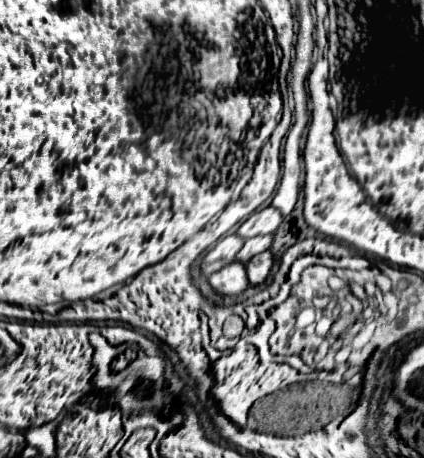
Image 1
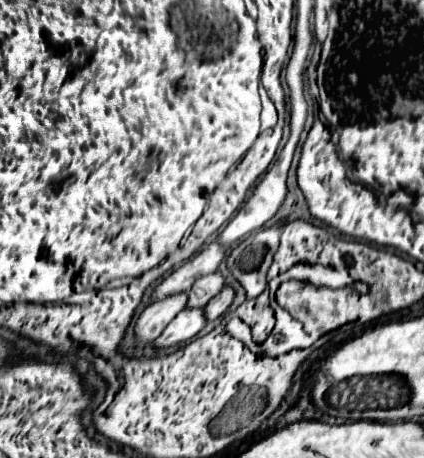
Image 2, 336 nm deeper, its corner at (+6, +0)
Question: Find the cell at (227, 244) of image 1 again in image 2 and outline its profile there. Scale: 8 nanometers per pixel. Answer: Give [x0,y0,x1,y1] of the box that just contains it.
[135,294,187,342]

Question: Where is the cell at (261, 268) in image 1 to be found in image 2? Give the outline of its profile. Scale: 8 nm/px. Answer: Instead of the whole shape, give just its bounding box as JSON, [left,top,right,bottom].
[205,286,235,320]

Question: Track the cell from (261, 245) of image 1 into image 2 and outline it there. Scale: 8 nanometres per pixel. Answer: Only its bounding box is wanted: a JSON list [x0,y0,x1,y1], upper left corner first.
[187,272,225,308]

